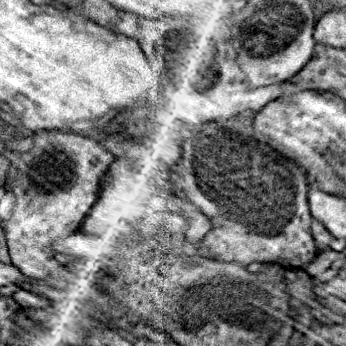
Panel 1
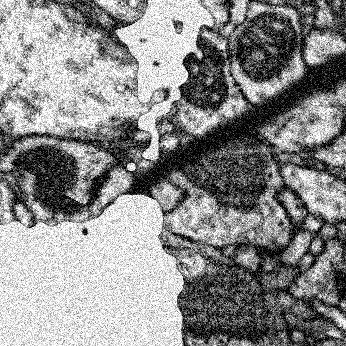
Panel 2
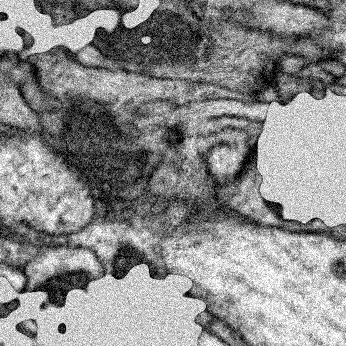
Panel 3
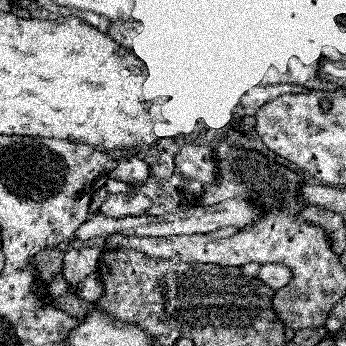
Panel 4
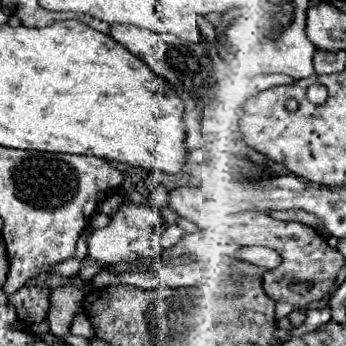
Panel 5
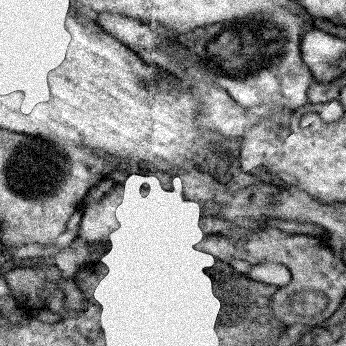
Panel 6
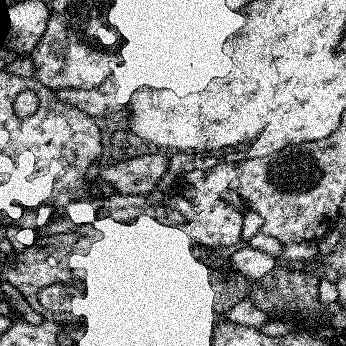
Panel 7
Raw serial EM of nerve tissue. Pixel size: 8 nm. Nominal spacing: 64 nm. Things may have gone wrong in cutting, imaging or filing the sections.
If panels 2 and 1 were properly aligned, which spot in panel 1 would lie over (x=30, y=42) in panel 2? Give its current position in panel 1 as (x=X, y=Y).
(x=31, y=51)

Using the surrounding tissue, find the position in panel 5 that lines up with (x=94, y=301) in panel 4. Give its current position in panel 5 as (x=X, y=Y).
(x=78, y=337)

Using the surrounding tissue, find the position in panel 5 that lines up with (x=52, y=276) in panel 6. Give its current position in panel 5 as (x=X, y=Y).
(x=58, y=298)

